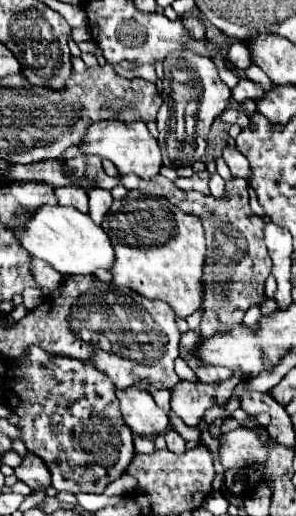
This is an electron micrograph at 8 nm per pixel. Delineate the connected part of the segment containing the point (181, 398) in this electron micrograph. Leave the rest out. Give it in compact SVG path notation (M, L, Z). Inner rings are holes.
M233 373L233 379L221 383L221 385L193 385L189 381L181 381L177 383L177 387L173 389L173 397L171 397L171 409L177 417L183 419L185 425L189 427L197 427L203 419L205 413L209 411L209 407L213 407L213 403L225 403L231 397L233 387L241 381L243 373ZM199 387L199 389L193 389Z

